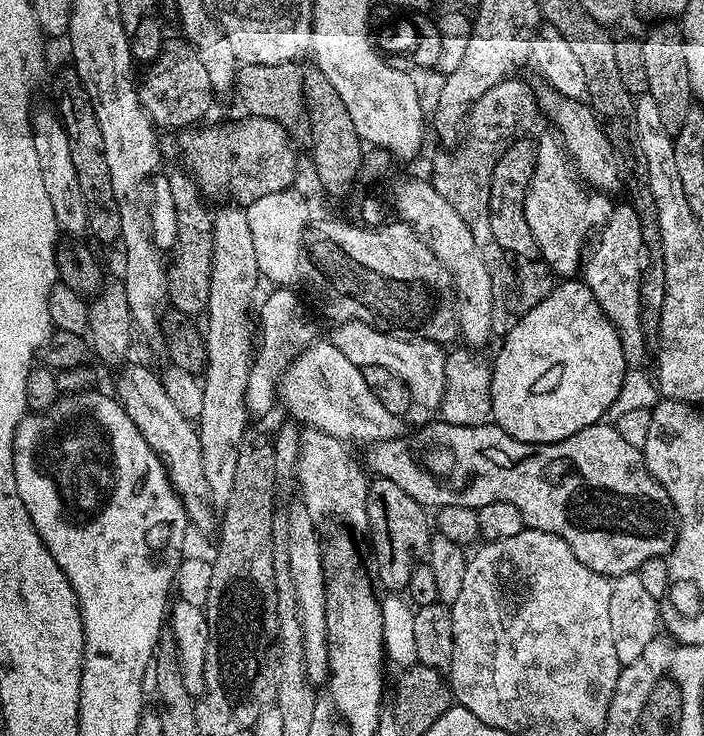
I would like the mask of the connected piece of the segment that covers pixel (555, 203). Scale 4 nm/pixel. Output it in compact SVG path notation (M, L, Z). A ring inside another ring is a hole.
M549 132L538 136L536 165L524 203L526 222L530 222L539 259L557 277L572 278L581 271L586 241L610 218L614 204L605 193L589 188L580 179L563 143Z

